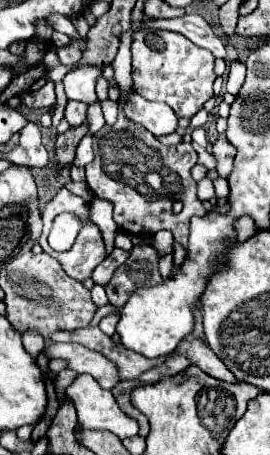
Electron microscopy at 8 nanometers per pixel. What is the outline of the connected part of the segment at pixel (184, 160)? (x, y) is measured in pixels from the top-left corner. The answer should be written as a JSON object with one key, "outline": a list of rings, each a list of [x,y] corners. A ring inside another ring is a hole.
{"outline":[[[120,110],[114,126],[104,126],[102,138],[94,138],[94,160],[86,166],[88,188],[114,204],[114,220],[128,234],[154,234],[158,230],[172,230],[174,240],[188,246],[188,230],[192,216],[204,216],[206,210],[196,196],[196,180],[190,176],[196,164],[196,150],[192,144],[166,146],[154,138],[146,128],[132,124]],[[134,176],[142,176],[144,186],[152,190],[134,190]],[[180,200],[184,208],[174,214],[174,202]]]}

